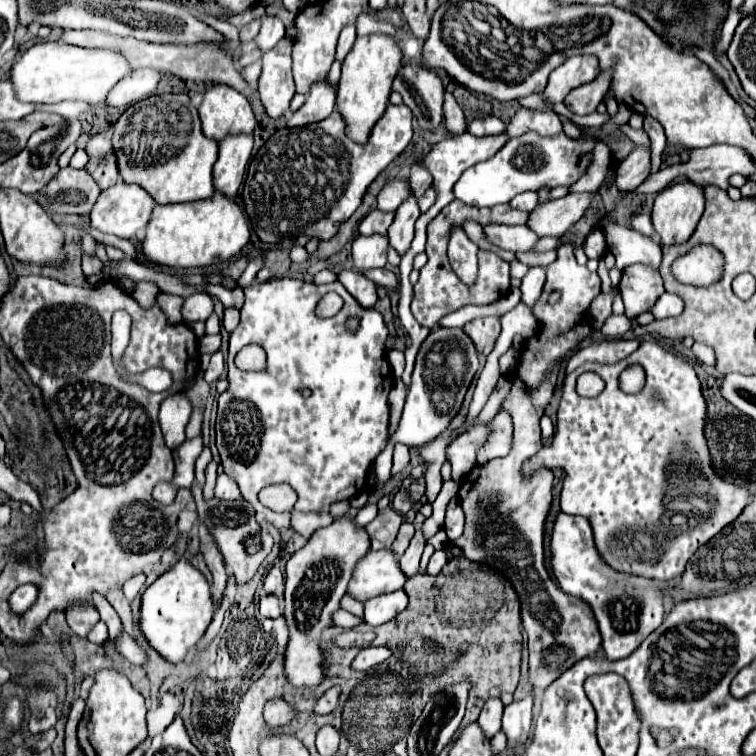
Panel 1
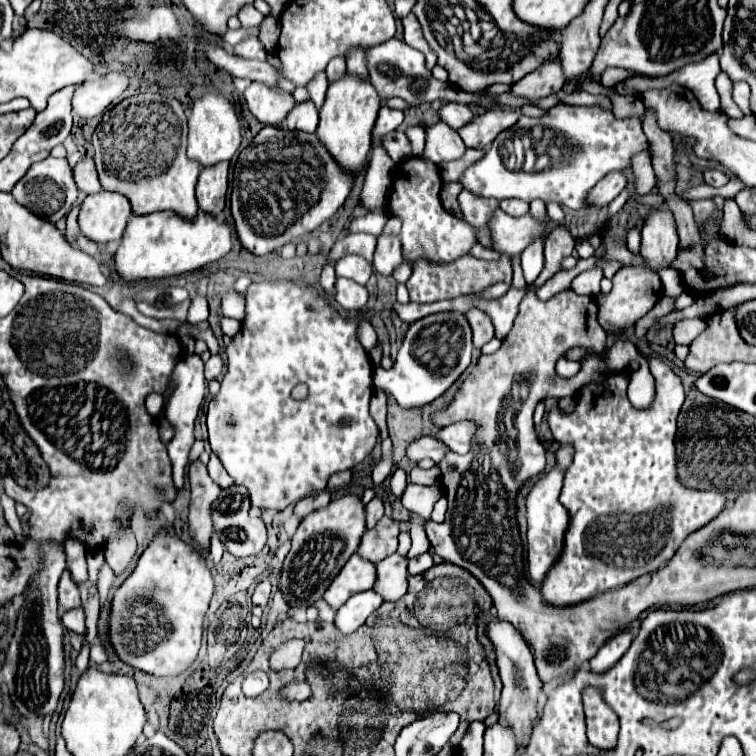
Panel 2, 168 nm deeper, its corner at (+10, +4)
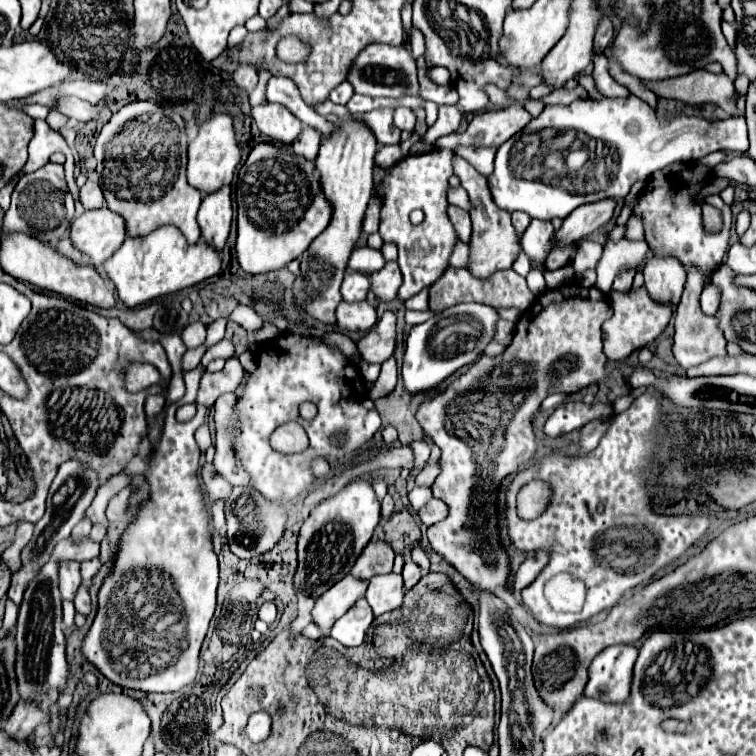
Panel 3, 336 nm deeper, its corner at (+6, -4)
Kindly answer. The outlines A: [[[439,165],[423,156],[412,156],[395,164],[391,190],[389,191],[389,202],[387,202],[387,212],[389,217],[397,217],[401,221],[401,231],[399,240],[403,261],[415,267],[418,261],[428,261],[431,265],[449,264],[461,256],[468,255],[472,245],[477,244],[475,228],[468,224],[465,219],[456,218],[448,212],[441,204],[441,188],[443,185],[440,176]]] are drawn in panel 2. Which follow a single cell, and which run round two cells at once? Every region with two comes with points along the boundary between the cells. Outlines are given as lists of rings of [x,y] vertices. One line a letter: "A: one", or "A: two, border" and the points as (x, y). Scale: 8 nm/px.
A: one

